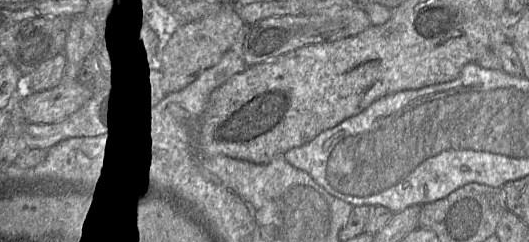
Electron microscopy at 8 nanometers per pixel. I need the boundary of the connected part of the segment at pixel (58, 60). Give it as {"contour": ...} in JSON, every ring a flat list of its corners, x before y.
{"contour":[[64,52,42,63,31,75,22,75,17,83,20,102,33,92,56,87,64,78,66,58]]}

